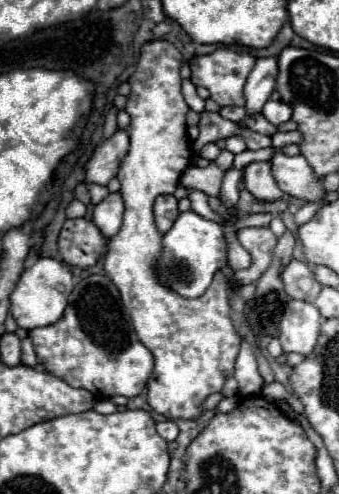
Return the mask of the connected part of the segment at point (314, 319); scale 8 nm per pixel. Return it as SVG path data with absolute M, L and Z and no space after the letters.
M290 300L284 308L280 322L280 344L284 352L298 352L308 356L318 340L322 314L318 308L304 300Z

